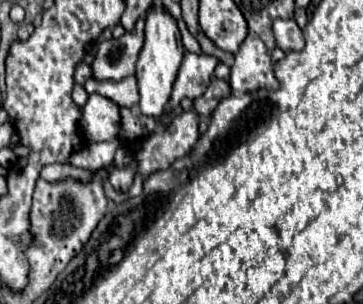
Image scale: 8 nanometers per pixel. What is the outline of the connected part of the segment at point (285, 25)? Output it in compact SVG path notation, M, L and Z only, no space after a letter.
M276 19L272 29L274 29L276 45L282 51L302 51L304 49L304 35L294 19L288 19L288 21Z

